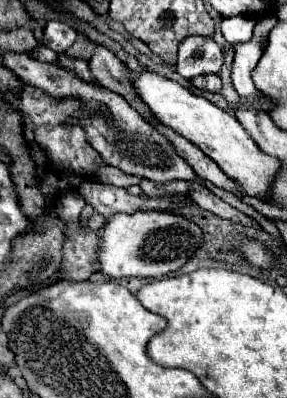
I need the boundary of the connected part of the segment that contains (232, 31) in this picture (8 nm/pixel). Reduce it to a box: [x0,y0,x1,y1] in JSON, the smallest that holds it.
[221,16,255,46]

